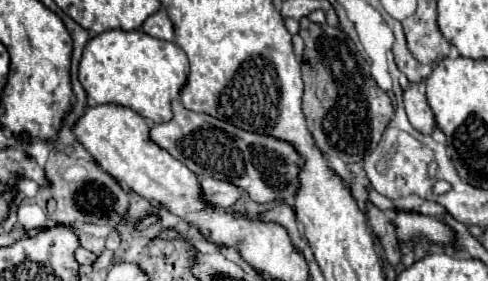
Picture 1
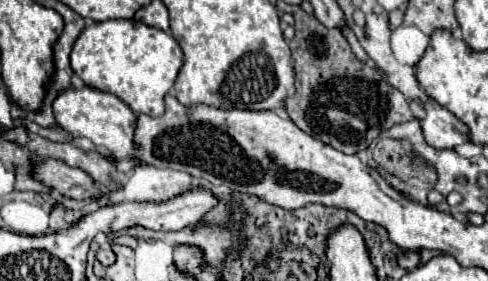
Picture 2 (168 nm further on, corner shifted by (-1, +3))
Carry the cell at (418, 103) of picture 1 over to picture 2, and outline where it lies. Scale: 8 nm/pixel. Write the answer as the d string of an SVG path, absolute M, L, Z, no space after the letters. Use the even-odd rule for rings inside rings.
M428 98L420 104L426 116L420 120L424 138L430 146L438 150L452 150L464 142L470 142L470 130L454 114L442 108L438 102Z

